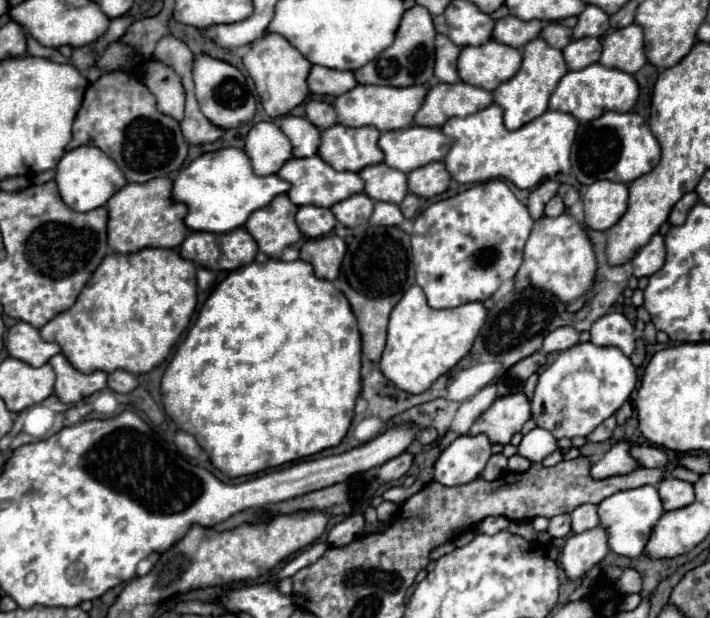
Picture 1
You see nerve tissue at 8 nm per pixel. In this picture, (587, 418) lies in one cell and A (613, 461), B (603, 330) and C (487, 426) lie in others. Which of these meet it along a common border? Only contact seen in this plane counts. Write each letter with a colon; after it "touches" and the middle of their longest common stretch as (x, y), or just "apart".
A: apart
B: touches (610, 345)
C: touches (530, 410)

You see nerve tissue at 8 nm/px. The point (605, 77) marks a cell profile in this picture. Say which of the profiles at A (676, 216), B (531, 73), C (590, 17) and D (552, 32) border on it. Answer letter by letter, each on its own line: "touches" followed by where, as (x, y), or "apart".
A: apart
B: touches (555, 89)
C: apart
D: apart

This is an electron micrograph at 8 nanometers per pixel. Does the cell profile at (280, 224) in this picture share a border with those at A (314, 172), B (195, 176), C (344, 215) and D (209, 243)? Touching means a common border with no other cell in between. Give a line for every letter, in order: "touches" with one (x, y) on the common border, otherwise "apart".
A: touches (290, 200)
B: touches (263, 207)
C: apart
D: touches (252, 237)

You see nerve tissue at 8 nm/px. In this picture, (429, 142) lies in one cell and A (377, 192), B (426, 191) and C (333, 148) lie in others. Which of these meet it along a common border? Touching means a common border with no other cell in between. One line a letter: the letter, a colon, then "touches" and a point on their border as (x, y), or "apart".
A: touches (394, 168)
B: touches (425, 165)
C: touches (380, 148)

